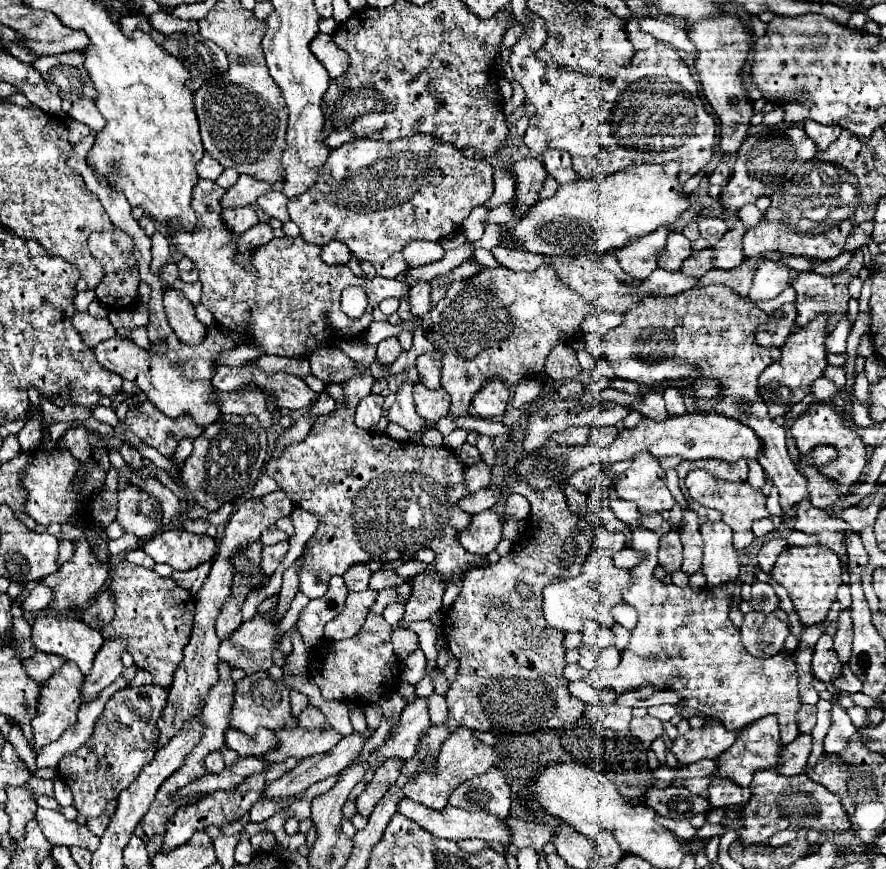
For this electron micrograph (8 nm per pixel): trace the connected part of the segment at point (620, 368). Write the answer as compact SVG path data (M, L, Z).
M711 284L711 286L699 288L699 290L679 292L677 296L647 296L647 300L639 302L631 312L627 312L623 316L623 322L617 328L609 330L605 336L587 334L585 342L587 342L587 352L595 360L597 358L609 360L617 376L621 376L625 380L633 380L637 384L653 386L653 384L661 384L663 380L685 378L689 372L695 372L697 368L701 370L701 376L721 378L723 388L717 396L719 402L715 406L715 412L721 416L735 418L741 424L749 424L749 428L753 428L753 432L757 432L761 436L761 444L765 444L765 452L761 454L759 464L763 466L763 470L771 476L773 484L777 486L783 512L794 516L797 502L809 498L807 496L807 480L805 480L805 476L797 474L797 470L787 454L785 430L779 428L779 424L769 418L761 396L757 396L759 374L779 358L779 348L763 348L755 342L753 332L757 326L761 326L765 322L769 322L769 316L765 312L761 312L753 302L737 296L723 284Z

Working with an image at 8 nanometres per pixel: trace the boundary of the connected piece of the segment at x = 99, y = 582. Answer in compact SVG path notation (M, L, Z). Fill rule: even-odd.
M75 540L73 546L75 546L73 556L59 568L59 572L57 574L53 572L53 576L47 576L47 578L41 580L41 584L49 586L51 592L53 592L53 602L49 604L51 610L73 610L73 608L81 608L95 594L99 594L103 590L103 584L109 578L109 564L107 562L101 562L95 556L89 540Z

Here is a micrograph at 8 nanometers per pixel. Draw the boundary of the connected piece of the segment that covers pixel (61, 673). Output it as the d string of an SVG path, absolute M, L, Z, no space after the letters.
M65 662L61 670L53 672L53 676L41 684L37 712L35 712L33 720L31 720L33 741L37 749L45 746L45 744L55 742L71 724L77 722L77 710L81 706L81 696L79 696L81 682L83 682L83 674L79 672L77 664Z

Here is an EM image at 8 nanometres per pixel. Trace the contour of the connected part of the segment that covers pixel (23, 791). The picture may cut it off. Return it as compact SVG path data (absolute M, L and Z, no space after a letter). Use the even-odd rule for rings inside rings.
M33 778L25 786L9 786L7 788L7 802L5 802L5 812L9 814L9 834L13 840L23 840L25 838L25 824L35 818L35 796L53 796L53 782L51 780L41 780Z

